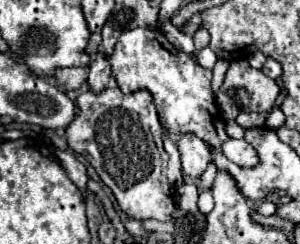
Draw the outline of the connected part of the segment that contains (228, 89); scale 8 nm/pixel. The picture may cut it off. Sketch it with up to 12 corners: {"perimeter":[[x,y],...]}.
{"perimeter":[[230,63],[216,101],[224,119],[268,113],[280,87],[250,67]]}

